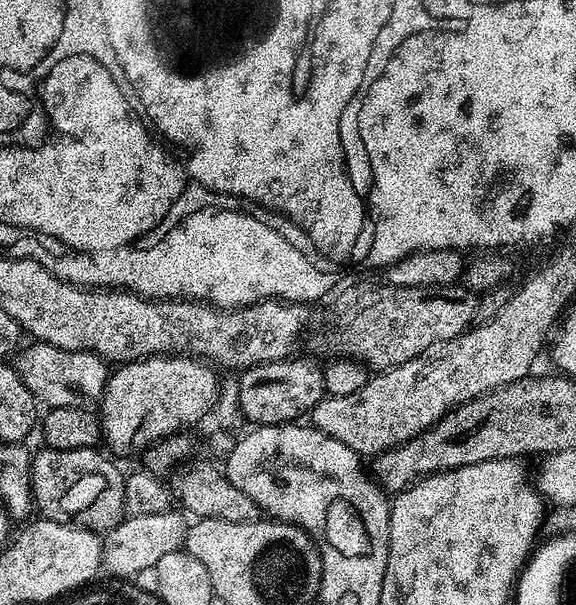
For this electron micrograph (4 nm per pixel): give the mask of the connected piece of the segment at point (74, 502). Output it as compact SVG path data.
M44 447L32 456L32 497L34 507L45 519L59 523L70 523L74 527L85 527L87 531L107 533L126 518L124 513L125 472L120 472L107 454L99 455L99 450L86 449L50 449Z

